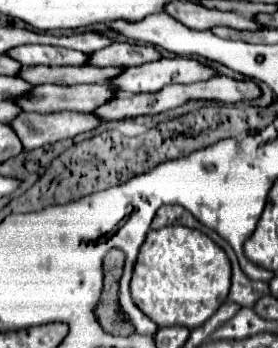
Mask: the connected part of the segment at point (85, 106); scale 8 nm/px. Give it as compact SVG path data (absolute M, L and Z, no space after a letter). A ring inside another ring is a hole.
M36 85L28 95L16 99L24 111L54 113L54 111L94 111L114 97L114 87L104 85Z

